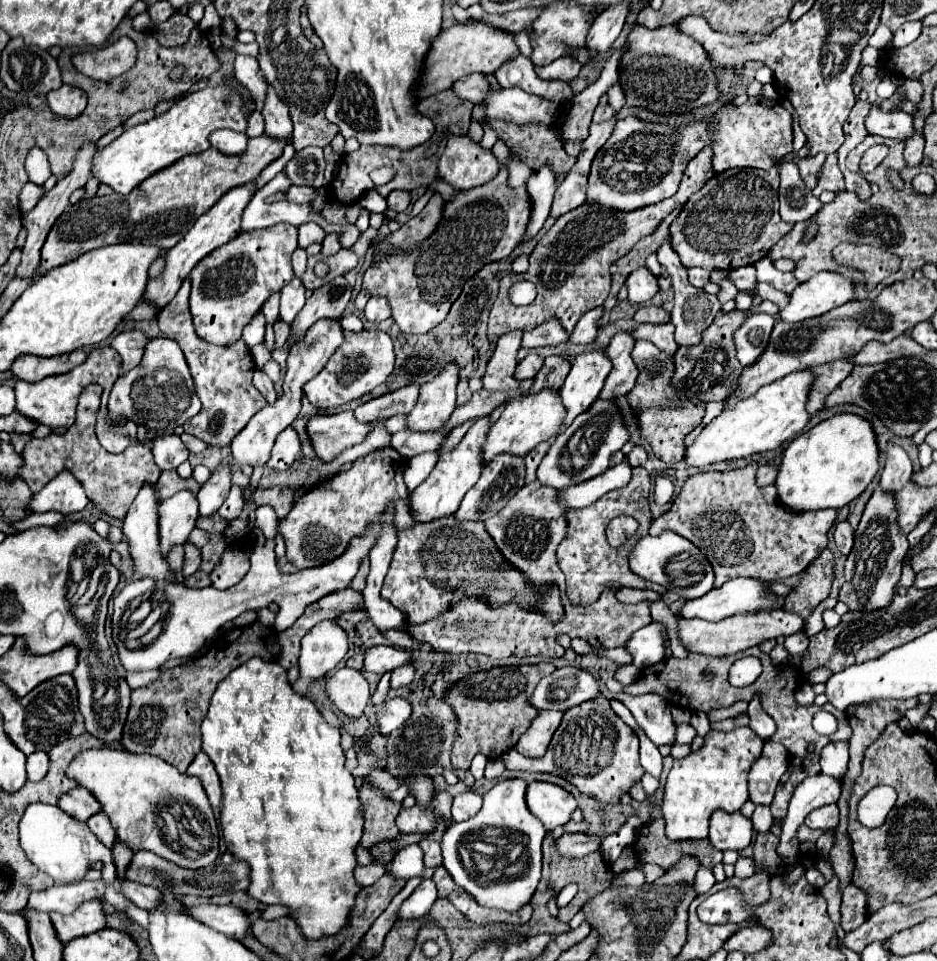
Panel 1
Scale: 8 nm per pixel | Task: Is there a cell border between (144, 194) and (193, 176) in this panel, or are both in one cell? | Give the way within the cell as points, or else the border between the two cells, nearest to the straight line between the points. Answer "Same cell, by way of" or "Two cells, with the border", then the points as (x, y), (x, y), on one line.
Same cell, by way of (174, 189)

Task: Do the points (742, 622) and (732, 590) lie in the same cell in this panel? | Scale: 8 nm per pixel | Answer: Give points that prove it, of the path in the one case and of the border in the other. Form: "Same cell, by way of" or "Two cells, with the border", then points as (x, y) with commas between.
Two cells, with the border (678, 618), (716, 621), (725, 619), (725, 617), (731, 617), (735, 613), (757, 612), (773, 608)

